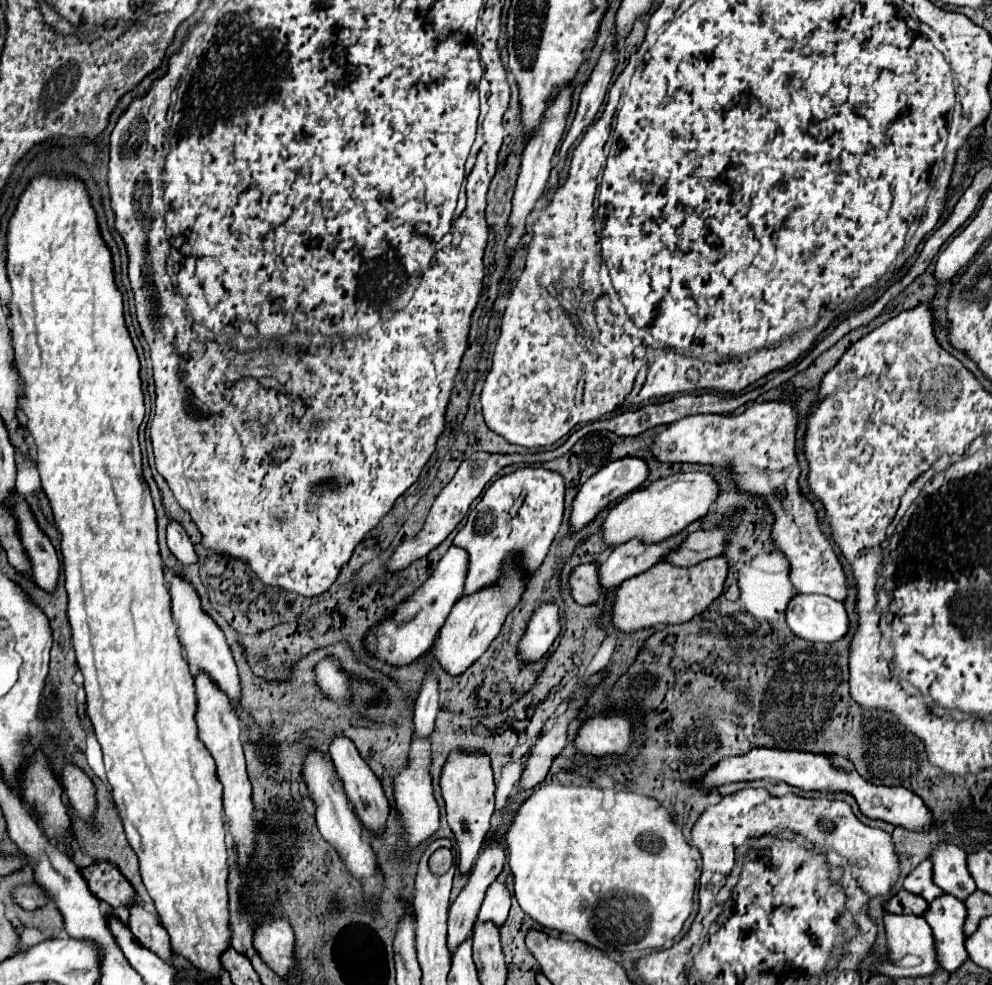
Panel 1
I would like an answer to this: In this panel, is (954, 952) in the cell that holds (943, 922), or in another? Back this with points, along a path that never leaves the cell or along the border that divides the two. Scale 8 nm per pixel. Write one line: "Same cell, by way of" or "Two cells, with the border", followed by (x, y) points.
Same cell, by way of (956, 936)

